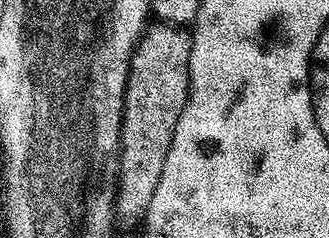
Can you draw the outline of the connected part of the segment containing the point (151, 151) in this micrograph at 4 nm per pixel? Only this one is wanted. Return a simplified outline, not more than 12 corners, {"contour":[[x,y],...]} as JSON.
{"contour":[[143,32],[116,212],[141,221],[190,96],[192,35]]}

